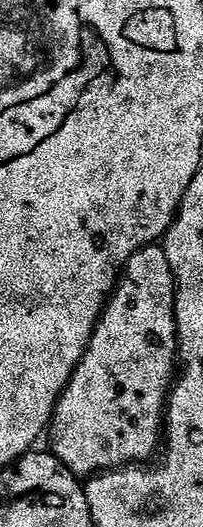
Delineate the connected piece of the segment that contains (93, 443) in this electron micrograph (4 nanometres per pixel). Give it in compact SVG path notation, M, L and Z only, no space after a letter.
M147 244L128 261L118 287L110 293L86 353L74 368L72 378L54 408L52 431L49 433L53 456L75 476L89 478L139 462L150 462L157 452L159 455L164 440L166 405L180 360L175 287L174 271L165 247Z

